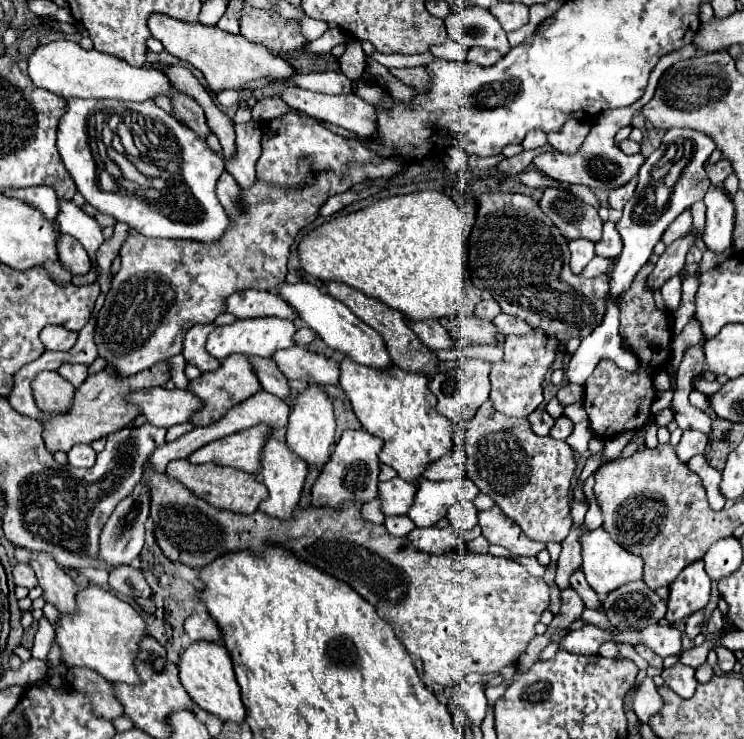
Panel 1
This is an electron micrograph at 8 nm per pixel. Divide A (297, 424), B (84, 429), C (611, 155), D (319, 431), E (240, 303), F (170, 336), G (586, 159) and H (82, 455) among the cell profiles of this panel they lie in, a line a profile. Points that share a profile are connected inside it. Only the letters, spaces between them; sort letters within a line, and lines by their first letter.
A D
B
C G
E
F
H

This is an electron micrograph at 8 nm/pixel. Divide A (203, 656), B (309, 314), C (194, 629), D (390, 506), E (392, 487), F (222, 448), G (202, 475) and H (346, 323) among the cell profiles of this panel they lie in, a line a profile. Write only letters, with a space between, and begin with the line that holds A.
A
B H
C
D E
F
G

